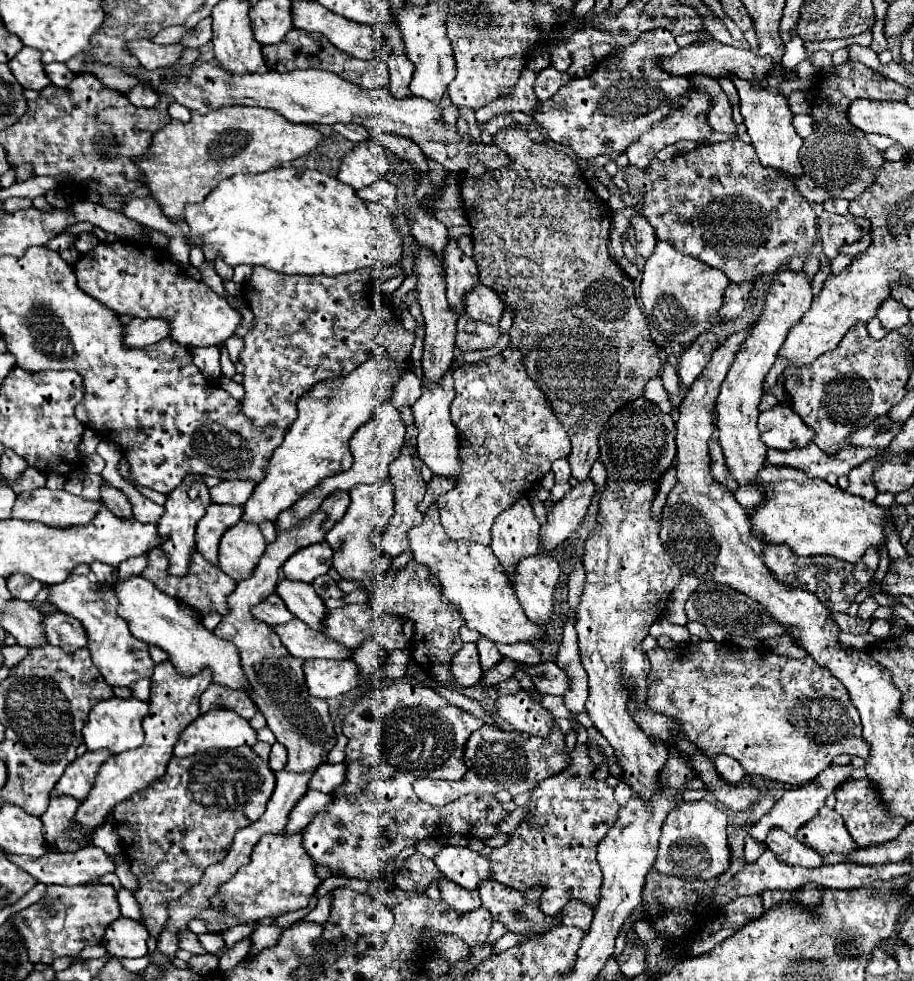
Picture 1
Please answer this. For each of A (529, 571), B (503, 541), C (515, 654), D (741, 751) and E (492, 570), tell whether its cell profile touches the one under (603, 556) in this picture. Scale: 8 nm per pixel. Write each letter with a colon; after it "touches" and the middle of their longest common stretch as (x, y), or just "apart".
A: apart
B: apart
C: apart
D: touches (647, 677)
E: apart

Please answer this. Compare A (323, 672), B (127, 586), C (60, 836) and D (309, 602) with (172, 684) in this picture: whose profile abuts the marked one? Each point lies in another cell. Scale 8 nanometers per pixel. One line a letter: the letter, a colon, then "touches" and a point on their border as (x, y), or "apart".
A: apart
B: touches (190, 675)
C: touches (78, 822)
D: apart

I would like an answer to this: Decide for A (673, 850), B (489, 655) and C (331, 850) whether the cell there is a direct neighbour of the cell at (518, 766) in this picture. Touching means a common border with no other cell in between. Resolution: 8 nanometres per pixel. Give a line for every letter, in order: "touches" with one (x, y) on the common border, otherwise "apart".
A: apart
B: apart
C: touches (459, 797)

